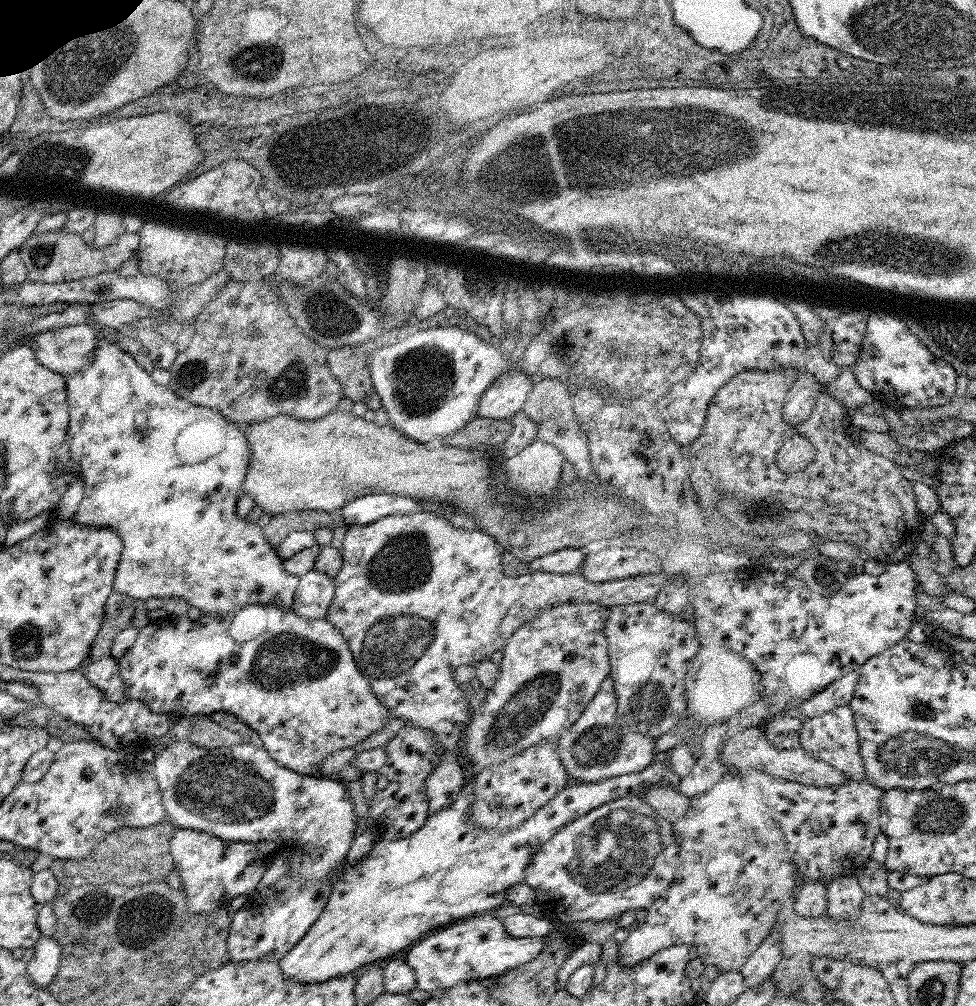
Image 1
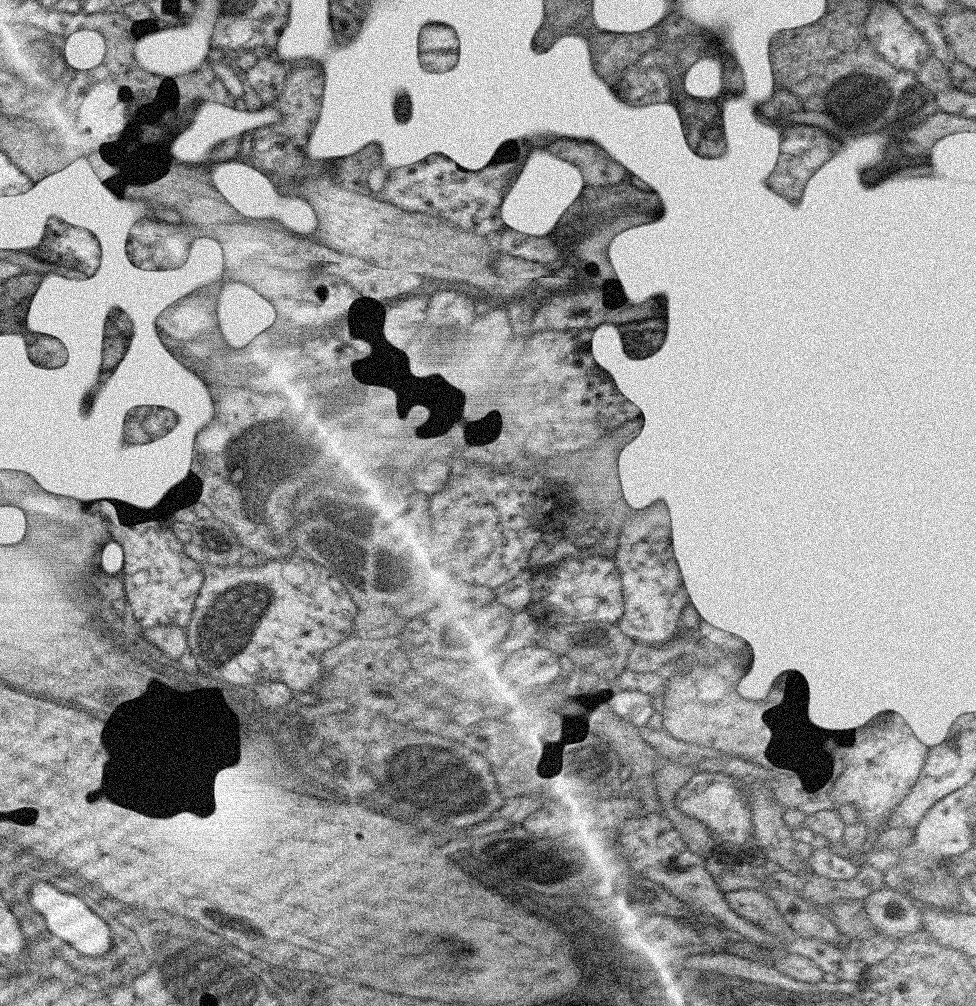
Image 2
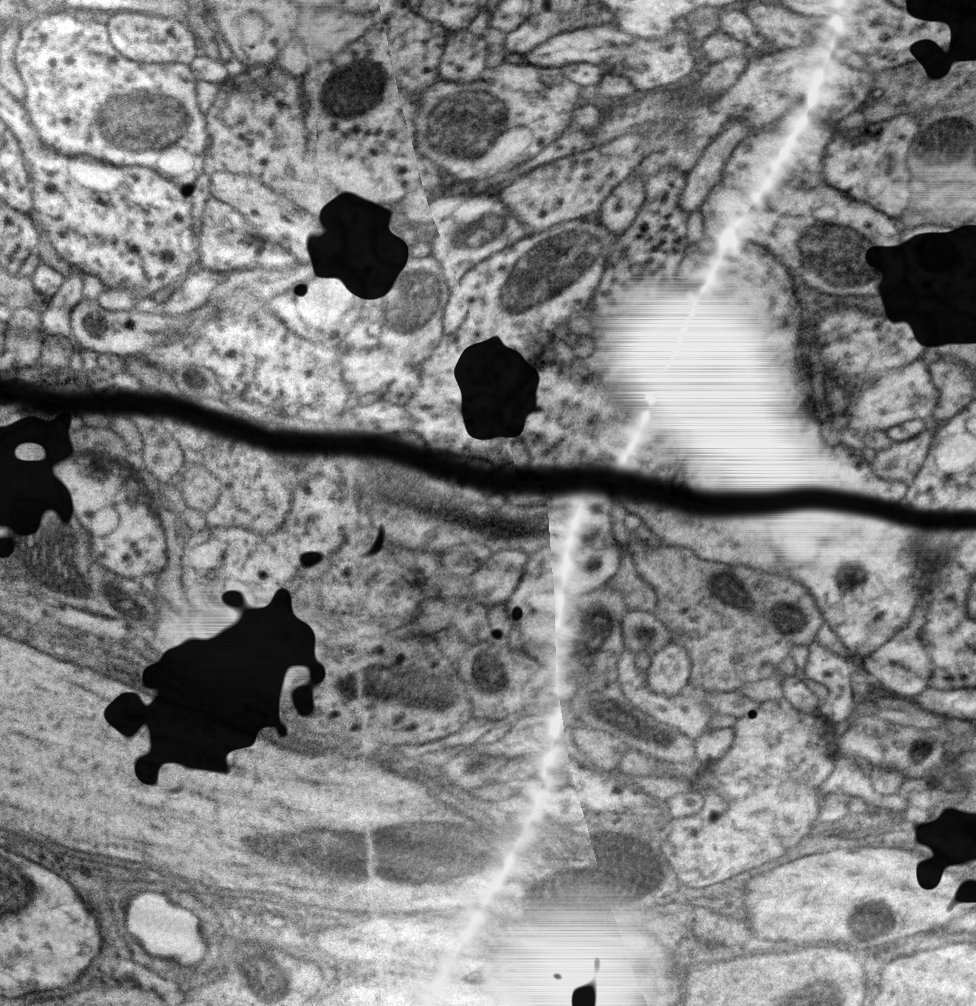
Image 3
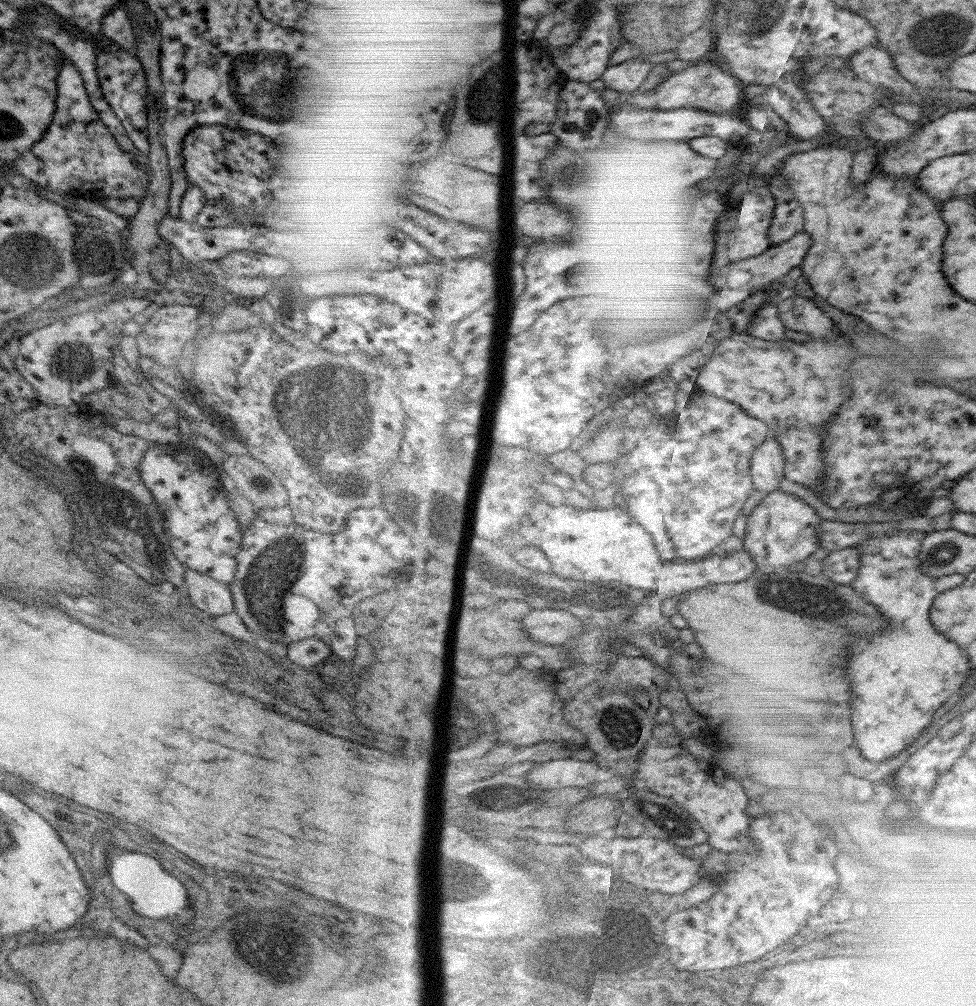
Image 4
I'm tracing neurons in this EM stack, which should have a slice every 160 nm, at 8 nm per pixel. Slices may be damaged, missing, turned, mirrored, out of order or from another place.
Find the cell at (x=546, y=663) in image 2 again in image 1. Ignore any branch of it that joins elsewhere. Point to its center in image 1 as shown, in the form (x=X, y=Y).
(x=505, y=396)

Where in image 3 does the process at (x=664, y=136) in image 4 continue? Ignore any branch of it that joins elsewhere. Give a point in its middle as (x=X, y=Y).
(x=649, y=64)

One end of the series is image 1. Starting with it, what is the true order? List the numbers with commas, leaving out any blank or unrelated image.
1, 3, 4, 2

